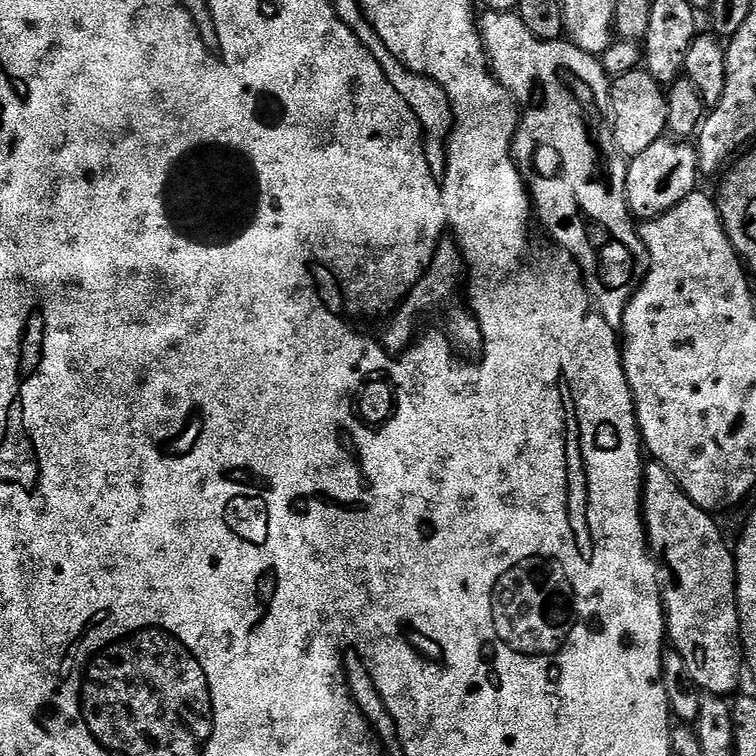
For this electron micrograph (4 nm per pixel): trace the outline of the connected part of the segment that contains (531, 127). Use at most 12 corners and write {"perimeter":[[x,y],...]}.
{"perimeter":[[515,11],[478,23],[518,105],[512,159],[549,237],[619,325],[648,251],[610,77]]}

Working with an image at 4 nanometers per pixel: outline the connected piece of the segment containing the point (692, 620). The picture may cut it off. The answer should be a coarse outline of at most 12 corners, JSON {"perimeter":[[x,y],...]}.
{"perimeter":[[655,462],[642,515],[701,693],[742,672],[733,549]]}

